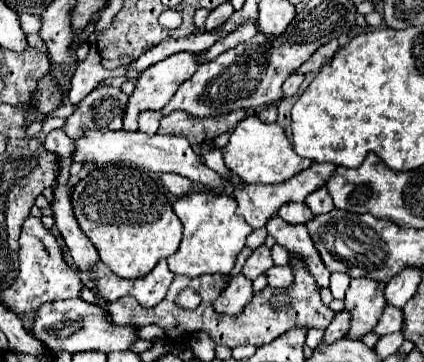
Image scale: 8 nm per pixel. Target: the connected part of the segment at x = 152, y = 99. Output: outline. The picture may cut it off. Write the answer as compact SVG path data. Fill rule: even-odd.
M178 52L178 54L172 54L168 58L164 58L162 62L150 66L148 70L144 70L136 82L136 88L134 92L130 94L130 100L128 100L128 106L126 106L126 116L124 116L124 130L138 130L136 128L136 118L142 110L162 110L170 100L172 96L176 94L176 88L188 80L200 66L200 60L198 60L198 54L194 52Z

